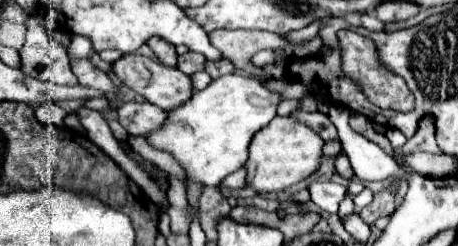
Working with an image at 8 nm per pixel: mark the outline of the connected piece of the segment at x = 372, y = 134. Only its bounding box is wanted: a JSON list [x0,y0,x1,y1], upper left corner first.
[349,113,393,155]

